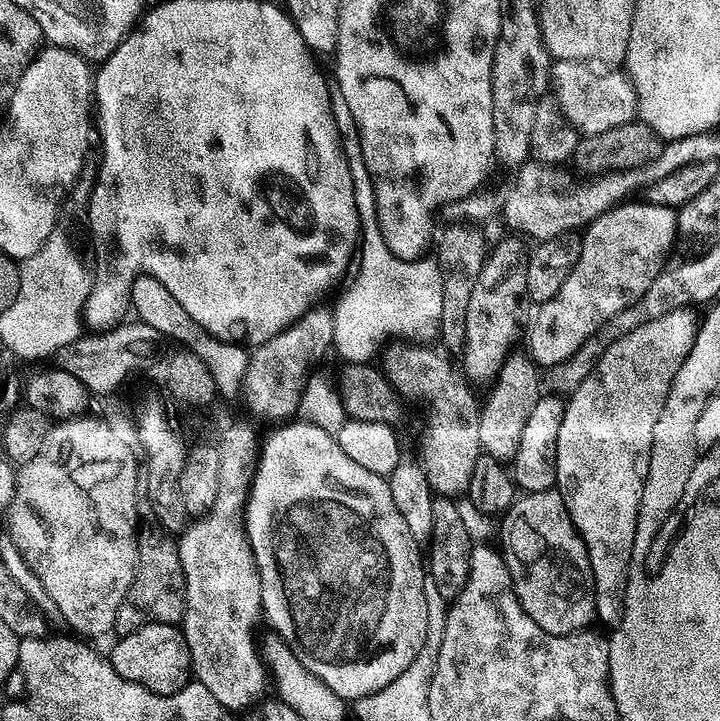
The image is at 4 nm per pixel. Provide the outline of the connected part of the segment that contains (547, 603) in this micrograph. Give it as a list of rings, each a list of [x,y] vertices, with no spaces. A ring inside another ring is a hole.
[[[547,488],[541,492],[525,492],[517,495],[503,513],[504,521],[498,524],[499,551],[512,579],[522,610],[542,630],[555,636],[568,636],[589,627],[596,620],[596,590],[592,582],[592,567],[580,531],[568,513],[563,491]]]

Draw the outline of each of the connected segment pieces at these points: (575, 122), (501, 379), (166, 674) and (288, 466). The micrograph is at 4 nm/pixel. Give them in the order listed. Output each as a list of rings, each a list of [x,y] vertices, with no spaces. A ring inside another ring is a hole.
[[[556,60],[550,68],[550,92],[556,95],[555,107],[560,109],[581,137],[631,124],[638,116],[636,88],[620,70],[597,70],[578,60]]]
[[[519,350],[509,353],[504,360],[499,374],[491,385],[491,392],[480,412],[478,426],[476,425],[477,440],[481,449],[501,462],[511,461],[517,452],[519,439],[522,438],[522,429],[539,399],[537,367],[531,357]]]
[[[147,624],[119,637],[112,648],[110,663],[122,678],[152,692],[177,692],[190,680],[190,657],[181,629],[171,624]]]
[[[284,422],[268,436],[268,441],[263,441],[262,455],[254,468],[254,479],[250,484],[250,495],[246,500],[246,540],[252,543],[252,552],[256,555],[256,568],[260,582],[260,607],[263,619],[268,619],[268,624],[273,633],[279,636],[288,649],[295,654],[298,662],[310,670],[334,694],[338,694],[346,702],[355,702],[364,696],[380,691],[385,685],[392,682],[414,662],[419,651],[424,646],[427,630],[427,606],[424,597],[424,581],[426,579],[426,564],[420,560],[421,545],[416,544],[411,537],[410,529],[403,521],[398,507],[394,504],[388,481],[385,477],[374,474],[370,470],[362,470],[358,462],[346,458],[338,446],[335,435],[327,428],[319,428],[317,424],[303,422],[292,424]]]

